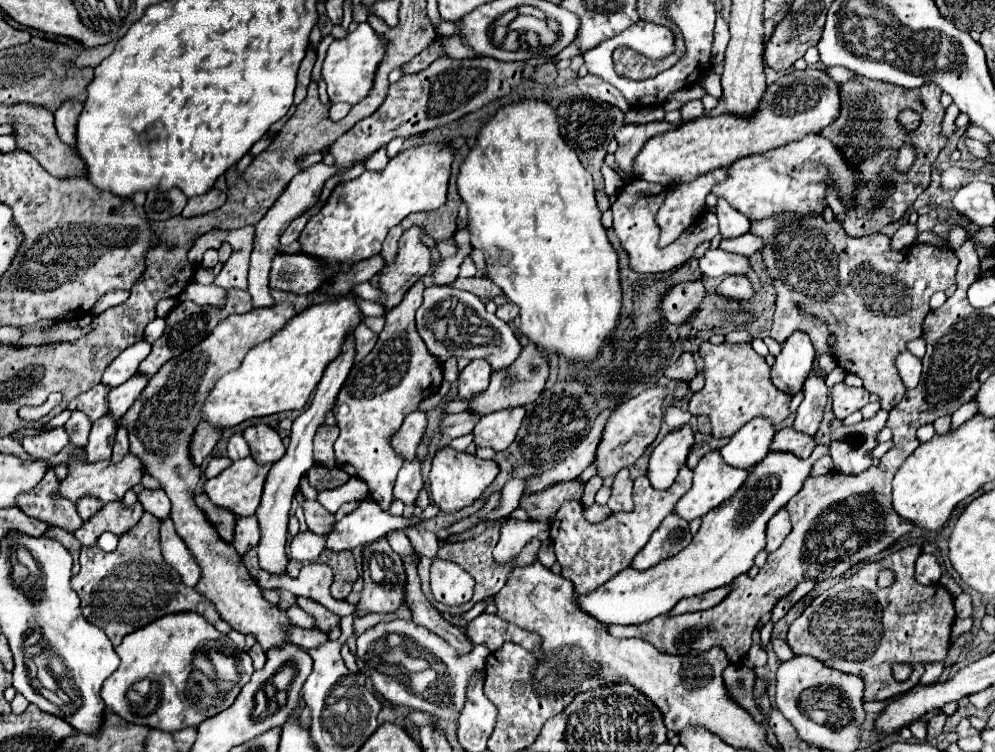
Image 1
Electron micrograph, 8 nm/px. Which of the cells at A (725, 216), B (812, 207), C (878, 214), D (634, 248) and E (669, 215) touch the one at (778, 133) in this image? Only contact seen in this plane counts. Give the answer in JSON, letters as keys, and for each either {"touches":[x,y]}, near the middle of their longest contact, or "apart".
{"A":"apart","B":{"touches":[774,148]},"C":{"touches":[839,110]},"D":{"touches":[650,181]},"E":{"touches":[698,176]}}

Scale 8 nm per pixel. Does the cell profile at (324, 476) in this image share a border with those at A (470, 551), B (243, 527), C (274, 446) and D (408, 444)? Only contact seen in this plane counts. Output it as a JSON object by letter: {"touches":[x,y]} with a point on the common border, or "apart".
{"A":"apart","B":"apart","C":"apart","D":"apart"}

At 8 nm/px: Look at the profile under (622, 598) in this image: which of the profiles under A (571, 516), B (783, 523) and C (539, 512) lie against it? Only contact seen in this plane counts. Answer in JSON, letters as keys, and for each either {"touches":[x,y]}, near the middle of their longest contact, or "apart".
{"A":{"touches":[604,583]},"B":{"touches":[769,522]},"C":"apart"}

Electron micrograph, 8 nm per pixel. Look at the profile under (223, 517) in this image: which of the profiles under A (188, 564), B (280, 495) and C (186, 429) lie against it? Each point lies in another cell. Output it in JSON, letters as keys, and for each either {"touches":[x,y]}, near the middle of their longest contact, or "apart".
{"A":"apart","B":"apart","C":{"touches":[208,519]}}

